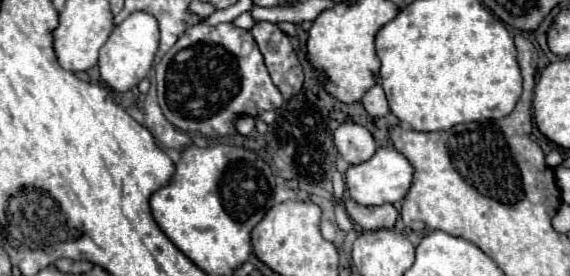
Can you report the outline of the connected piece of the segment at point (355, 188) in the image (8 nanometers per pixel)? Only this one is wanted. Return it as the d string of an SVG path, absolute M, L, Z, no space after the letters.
M378 148L376 154L362 164L350 166L346 170L346 188L354 202L362 206L382 206L382 204L394 204L404 198L412 184L412 166L408 160L396 152L394 148Z

